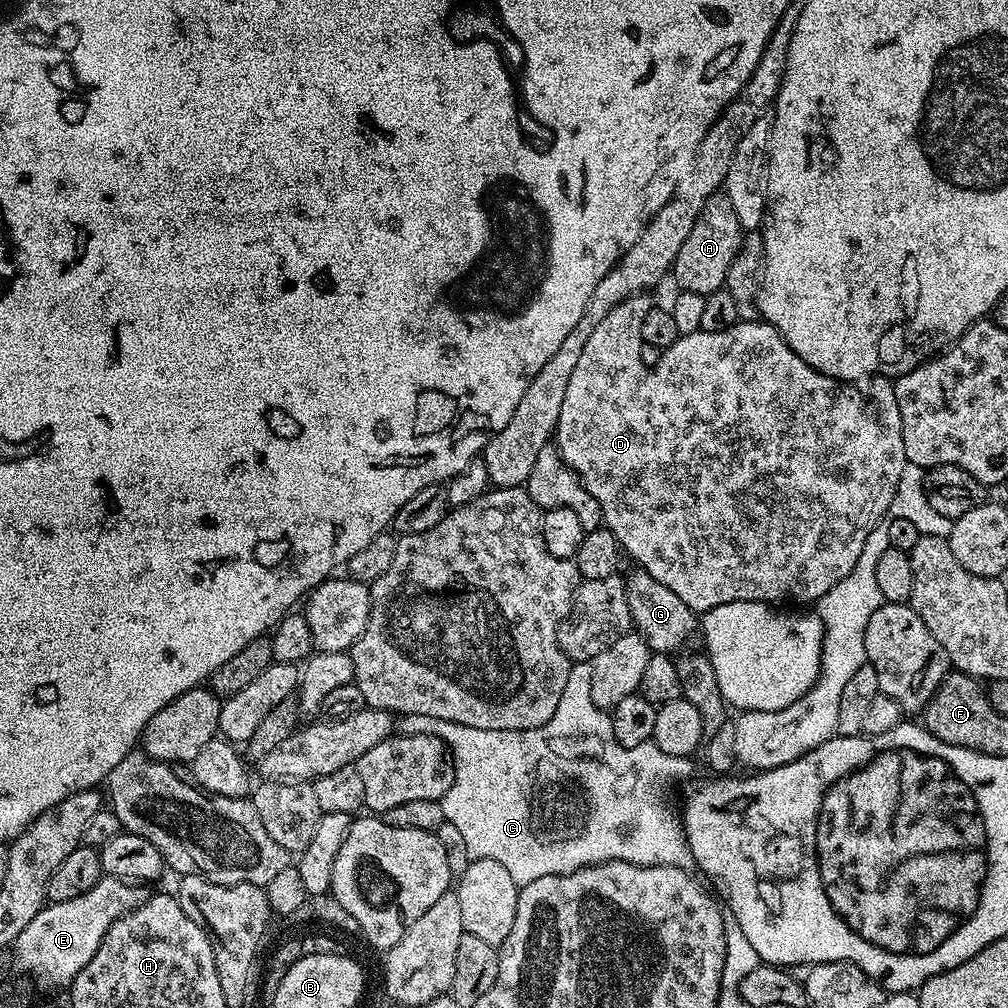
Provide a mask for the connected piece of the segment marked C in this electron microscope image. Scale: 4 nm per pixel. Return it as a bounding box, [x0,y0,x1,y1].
[398,663,692,886]

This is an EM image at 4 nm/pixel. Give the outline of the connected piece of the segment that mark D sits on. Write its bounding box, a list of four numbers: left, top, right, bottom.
[554,294,908,614]

